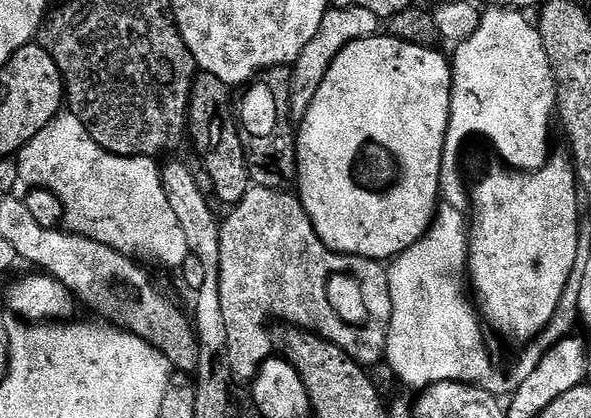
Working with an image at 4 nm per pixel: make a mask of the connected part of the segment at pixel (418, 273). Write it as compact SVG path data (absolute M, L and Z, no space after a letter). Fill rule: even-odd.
M440 204L426 235L390 262L387 282L393 311L387 332L385 361L414 391L446 381L460 381L496 395L511 395L519 382L533 375L536 358L521 358L519 365L513 366L508 373L502 373L495 366L483 342L484 326L480 314L469 299L467 302L461 289L459 276L462 273L464 276L471 248L469 219L464 215L463 209Z

